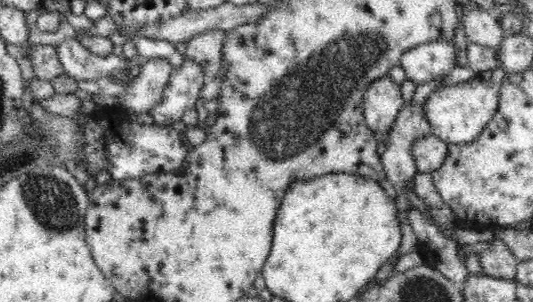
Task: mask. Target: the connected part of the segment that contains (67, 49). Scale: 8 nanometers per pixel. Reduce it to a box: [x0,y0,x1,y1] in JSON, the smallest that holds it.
[57,38,137,81]

